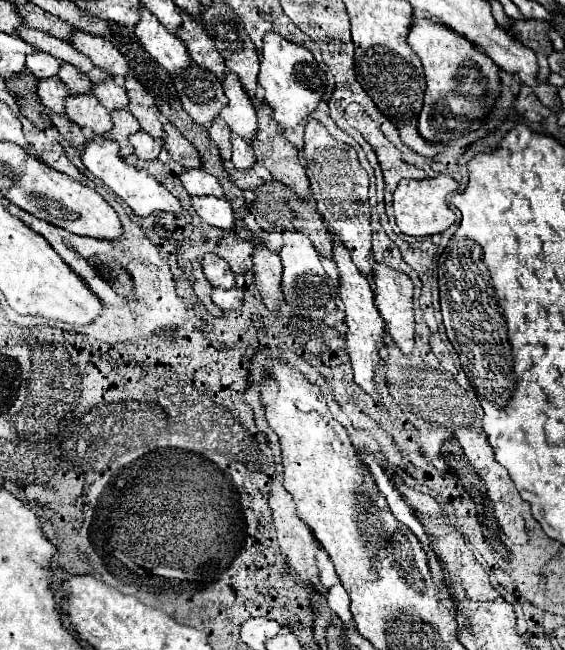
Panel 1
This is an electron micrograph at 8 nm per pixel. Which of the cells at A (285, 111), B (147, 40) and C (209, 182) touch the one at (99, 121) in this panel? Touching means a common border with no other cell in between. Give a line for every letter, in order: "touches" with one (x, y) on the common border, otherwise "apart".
A: apart
B: apart
C: apart

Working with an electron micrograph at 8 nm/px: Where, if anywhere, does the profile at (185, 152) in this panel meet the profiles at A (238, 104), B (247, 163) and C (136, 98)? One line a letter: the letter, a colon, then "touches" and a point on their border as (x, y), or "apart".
A: apart
B: apart
C: touches (163, 131)

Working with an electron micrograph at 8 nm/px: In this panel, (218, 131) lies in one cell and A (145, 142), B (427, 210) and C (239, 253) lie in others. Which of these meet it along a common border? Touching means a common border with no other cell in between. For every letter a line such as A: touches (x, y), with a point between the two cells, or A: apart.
A: apart
B: apart
C: apart

